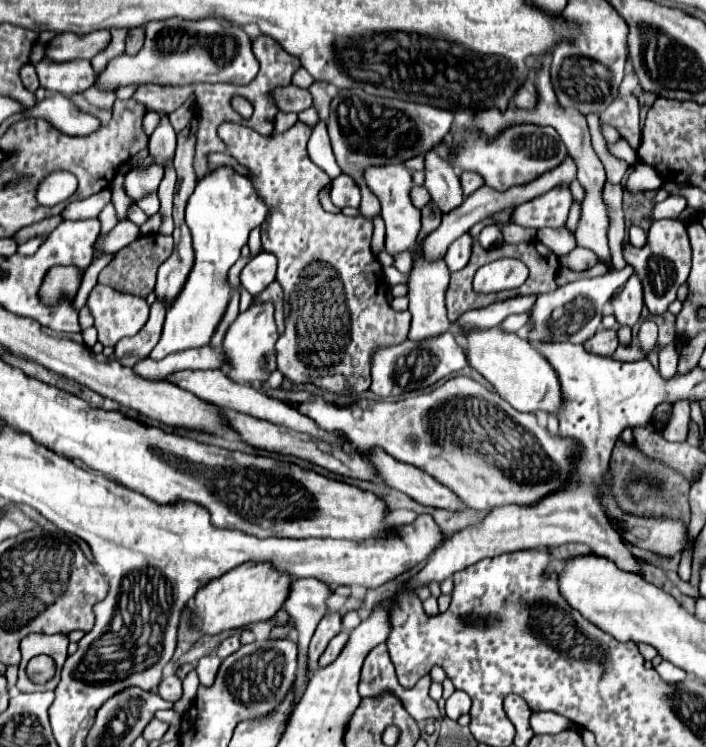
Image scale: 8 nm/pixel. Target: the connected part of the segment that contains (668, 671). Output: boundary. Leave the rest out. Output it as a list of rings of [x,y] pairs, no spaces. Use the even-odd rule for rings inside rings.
[[[666,660],[656,666],[656,672],[658,672],[666,682],[680,682],[680,680],[686,678],[686,672],[684,672],[684,670],[680,670],[678,666],[674,666],[674,664],[666,662]]]

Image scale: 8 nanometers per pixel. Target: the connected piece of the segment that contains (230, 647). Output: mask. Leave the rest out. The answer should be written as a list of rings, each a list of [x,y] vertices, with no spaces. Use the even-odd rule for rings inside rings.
[[[232,634],[232,636],[224,638],[222,644],[218,646],[218,656],[220,656],[220,658],[228,658],[228,656],[234,654],[238,648],[240,648],[240,640],[238,640],[236,634]]]

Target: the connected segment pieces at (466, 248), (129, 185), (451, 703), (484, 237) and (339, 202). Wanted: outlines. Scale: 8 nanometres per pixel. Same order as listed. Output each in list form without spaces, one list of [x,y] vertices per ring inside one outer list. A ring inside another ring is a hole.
[[[462,234],[460,238],[456,238],[456,240],[448,246],[448,252],[446,252],[444,260],[446,260],[450,272],[462,270],[462,268],[468,264],[470,254],[472,254],[472,244],[474,244],[474,238],[472,238],[470,234]]]
[[[154,164],[150,168],[146,168],[146,170],[130,170],[124,176],[124,192],[130,198],[138,200],[138,198],[142,198],[148,192],[158,190],[162,174],[164,174],[164,170],[162,170],[160,164]]]
[[[456,690],[448,700],[446,700],[446,716],[452,720],[458,720],[462,714],[470,712],[470,696],[464,692]]]
[[[488,226],[480,232],[478,240],[480,240],[480,246],[488,250],[488,248],[494,248],[494,246],[502,244],[502,232],[500,232],[498,226]]]
[[[340,174],[330,184],[330,200],[338,208],[360,206],[360,190],[350,182],[350,178],[346,178],[346,174]]]

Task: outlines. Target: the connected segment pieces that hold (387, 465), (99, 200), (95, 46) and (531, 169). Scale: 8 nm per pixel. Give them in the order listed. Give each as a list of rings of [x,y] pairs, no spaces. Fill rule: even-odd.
[[[374,454],[370,462],[374,462],[378,476],[388,486],[404,492],[406,496],[410,496],[422,506],[440,508],[448,512],[460,512],[466,508],[450,488],[442,486],[438,480],[430,478],[430,474],[414,466],[406,466],[404,462],[394,462],[394,458],[386,454]]]
[[[98,192],[86,200],[74,200],[62,210],[62,220],[84,220],[84,218],[96,218],[100,210],[106,206],[108,194]]]
[[[98,30],[94,34],[58,34],[46,48],[46,56],[52,58],[54,62],[68,62],[68,60],[92,60],[98,52],[106,50],[110,44],[110,32],[108,30]]]
[[[514,126],[508,128],[506,134],[500,134],[498,142],[490,142],[490,146],[482,146],[482,142],[470,142],[470,146],[466,146],[466,150],[458,154],[458,158],[450,158],[450,162],[458,170],[472,170],[482,174],[482,178],[490,188],[506,192],[512,186],[524,186],[534,182],[544,172],[560,166],[566,156],[568,150],[566,146],[562,146],[558,134],[554,134],[554,128]]]

